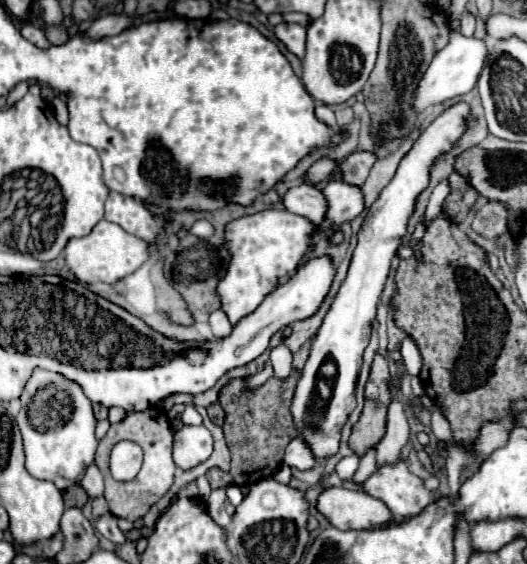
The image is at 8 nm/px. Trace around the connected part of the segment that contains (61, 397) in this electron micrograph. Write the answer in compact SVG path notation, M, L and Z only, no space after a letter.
M37 368L27 380L21 394L21 410L17 426L25 444L25 468L39 480L51 480L59 490L65 490L81 480L87 466L93 464L97 438L97 418L91 400L83 394L81 386L61 374Z

